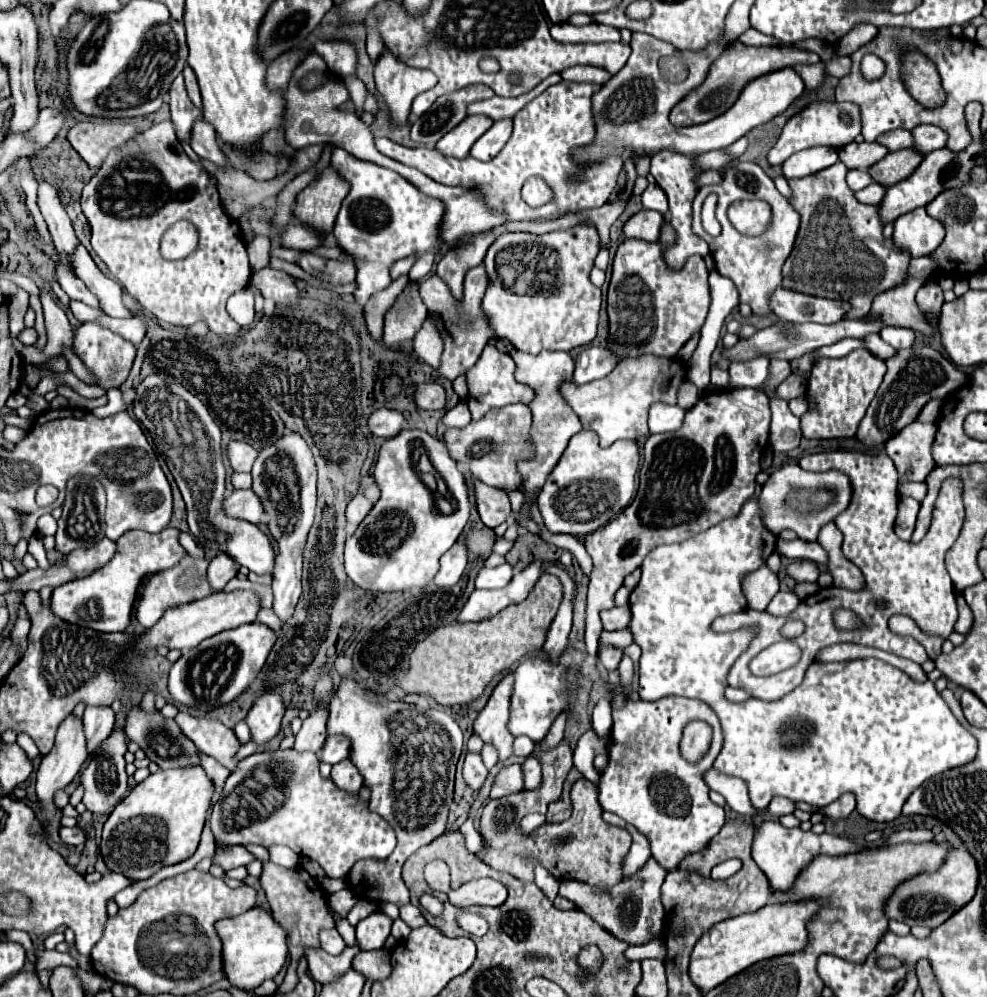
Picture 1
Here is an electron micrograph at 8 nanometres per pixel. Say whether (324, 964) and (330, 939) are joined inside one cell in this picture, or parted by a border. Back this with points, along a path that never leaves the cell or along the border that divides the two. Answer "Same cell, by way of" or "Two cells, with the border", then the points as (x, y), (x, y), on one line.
Two cells, with the border (321, 950), (326, 951), (326, 953), (329, 953), (330, 955), (338, 956), (345, 951), (345, 948), (347, 946)

